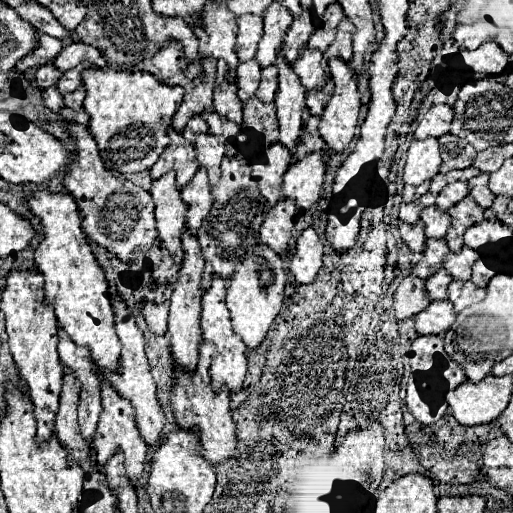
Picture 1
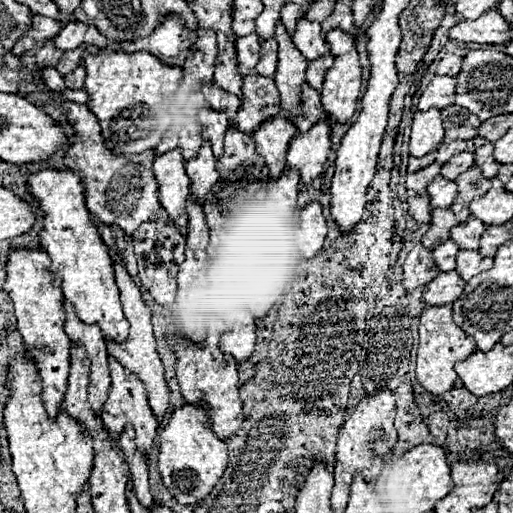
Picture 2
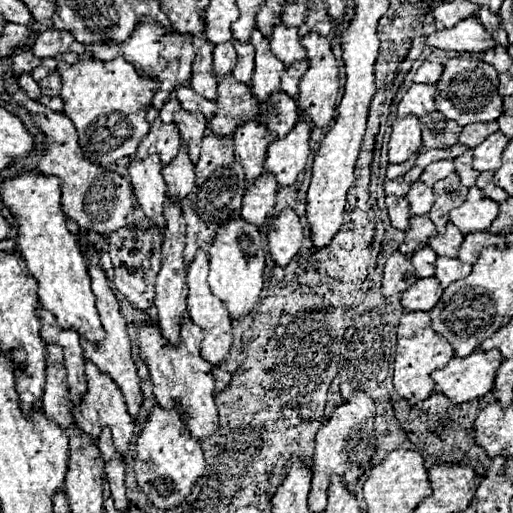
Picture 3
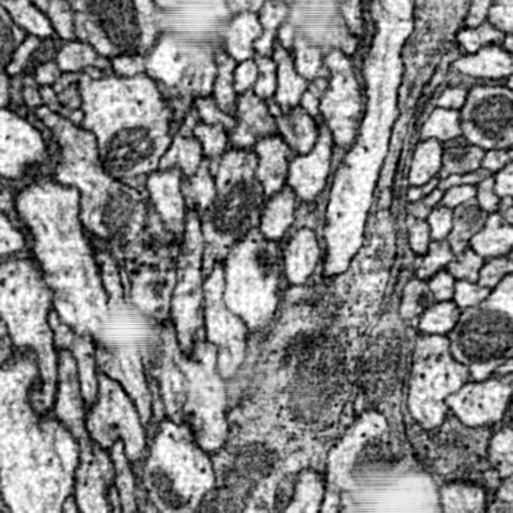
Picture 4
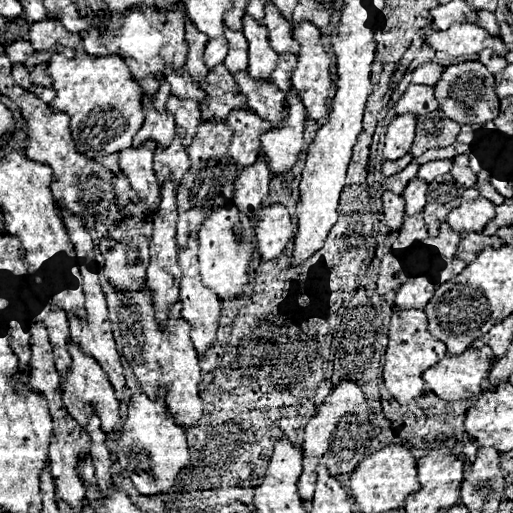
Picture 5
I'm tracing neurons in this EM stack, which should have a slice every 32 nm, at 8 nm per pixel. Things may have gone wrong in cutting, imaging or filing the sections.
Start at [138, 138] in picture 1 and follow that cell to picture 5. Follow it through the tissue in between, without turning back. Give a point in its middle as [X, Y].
[105, 105]

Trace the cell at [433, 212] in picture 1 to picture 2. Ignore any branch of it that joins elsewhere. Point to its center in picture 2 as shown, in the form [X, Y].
[443, 192]

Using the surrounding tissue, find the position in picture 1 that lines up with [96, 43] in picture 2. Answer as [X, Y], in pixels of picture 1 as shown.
[96, 63]

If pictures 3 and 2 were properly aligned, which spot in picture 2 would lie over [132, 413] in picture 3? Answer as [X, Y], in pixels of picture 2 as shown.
[155, 406]

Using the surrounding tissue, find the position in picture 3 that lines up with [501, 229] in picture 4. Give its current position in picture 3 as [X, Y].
[483, 204]

